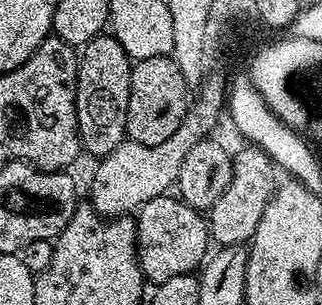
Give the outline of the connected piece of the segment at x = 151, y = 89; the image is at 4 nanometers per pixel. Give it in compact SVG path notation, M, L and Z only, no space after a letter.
M167 55L138 59L133 63L131 73L131 97L127 105L126 136L132 142L151 145L163 145L179 129L191 102L191 92L184 83L180 65Z

